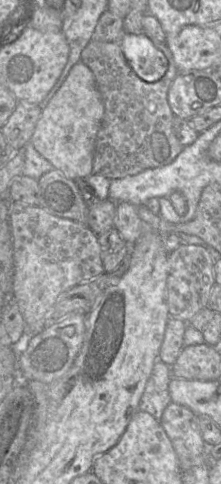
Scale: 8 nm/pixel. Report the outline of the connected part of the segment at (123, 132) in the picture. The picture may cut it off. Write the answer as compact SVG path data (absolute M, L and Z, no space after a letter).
M148 32L146 35L168 59L168 69L157 82L148 83L136 75L123 54L121 38L110 42L92 39L81 53L81 62L89 67L94 74L104 104L104 116L95 143L92 174L99 174L110 180L136 175L146 169L170 164L183 149L183 145L178 141L173 129L175 115L168 103L169 88L179 71L166 42L159 42Z

